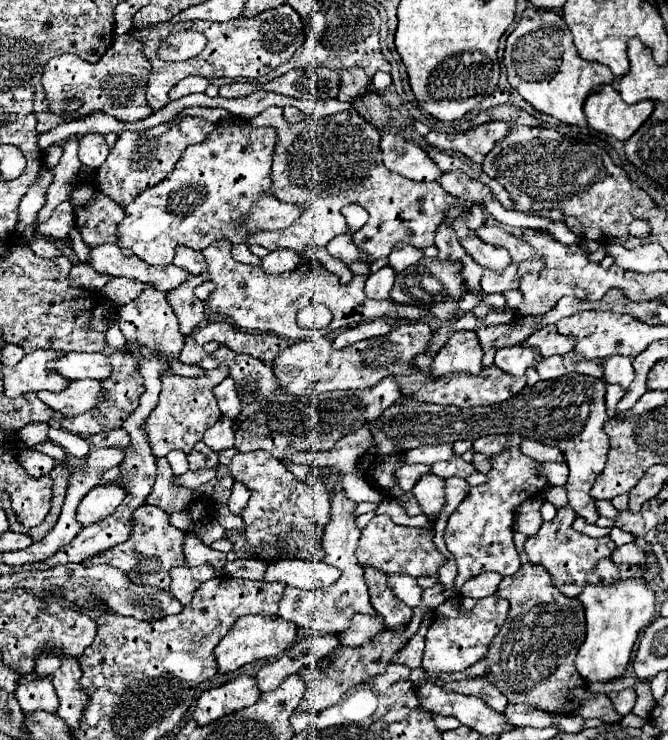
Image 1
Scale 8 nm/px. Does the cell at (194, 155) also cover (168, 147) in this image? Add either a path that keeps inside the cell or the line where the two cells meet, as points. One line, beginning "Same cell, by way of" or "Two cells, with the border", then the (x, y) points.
Two cells, with the border (167, 176), (175, 169), (179, 158), (181, 158), (183, 152), (189, 146), (206, 140), (207, 136), (210, 136), (211, 133)

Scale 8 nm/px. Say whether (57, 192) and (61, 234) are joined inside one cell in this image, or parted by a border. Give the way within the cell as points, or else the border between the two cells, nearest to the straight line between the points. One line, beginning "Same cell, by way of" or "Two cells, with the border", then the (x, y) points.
Two cells, with the border (37, 224), (48, 220), (53, 210), (61, 202), (69, 201)

